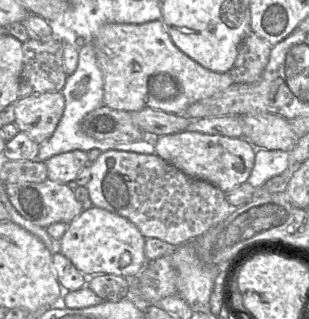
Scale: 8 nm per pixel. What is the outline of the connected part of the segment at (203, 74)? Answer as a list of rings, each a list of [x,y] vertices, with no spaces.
[[[161,19],[142,24],[106,24],[94,37],[92,45],[103,75],[104,106],[114,110],[136,112],[151,108],[171,114],[181,114],[194,102],[235,84],[228,72],[208,70],[183,53],[171,40]]]

